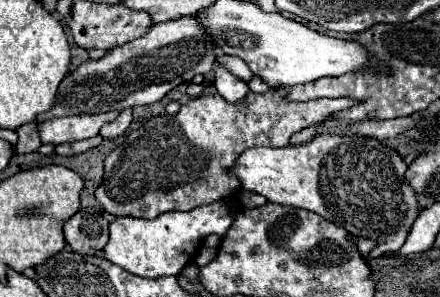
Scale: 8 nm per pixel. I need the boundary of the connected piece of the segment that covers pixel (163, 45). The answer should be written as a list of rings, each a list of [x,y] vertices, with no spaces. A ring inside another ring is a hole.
[[[182,17],[168,23],[156,23],[148,35],[134,39],[122,47],[114,47],[98,61],[82,63],[74,73],[68,73],[60,83],[56,105],[40,115],[36,123],[64,115],[104,113],[126,107],[158,103],[168,91],[180,83],[188,83],[196,73],[208,73],[216,61],[216,43],[200,27],[198,17]]]

